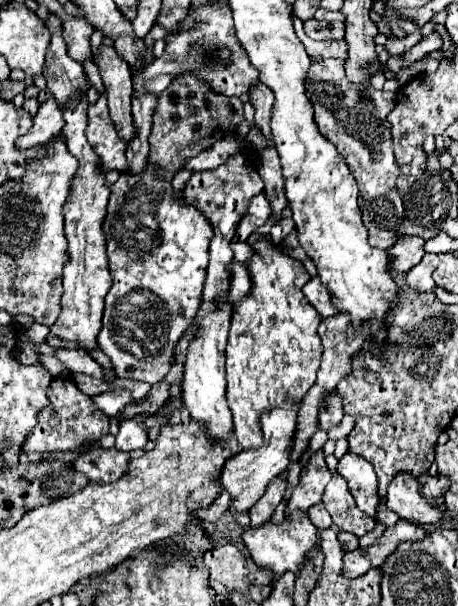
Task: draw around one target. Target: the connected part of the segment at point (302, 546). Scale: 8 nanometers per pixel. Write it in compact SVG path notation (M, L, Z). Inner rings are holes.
M296 510L290 518L286 518L282 524L274 524L274 522L266 522L262 524L262 528L244 528L242 540L250 552L250 558L260 566L260 568L270 568L274 570L274 576L282 576L286 570L292 570L294 574L298 574L300 564L306 560L306 552L310 552L316 546L316 536L318 530L316 526L310 522L308 514L302 510Z

